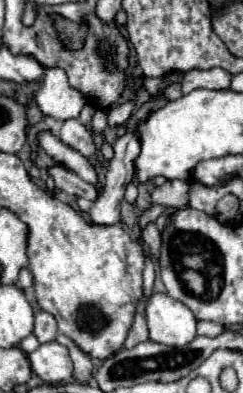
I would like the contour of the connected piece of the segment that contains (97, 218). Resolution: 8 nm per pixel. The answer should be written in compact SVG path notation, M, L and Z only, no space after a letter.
M138 124L126 134L122 134L114 144L114 158L108 162L106 184L100 192L98 200L90 210L90 220L94 224L120 224L120 204L124 200L126 186L132 182L136 174L134 160L140 154L140 138L138 138Z

